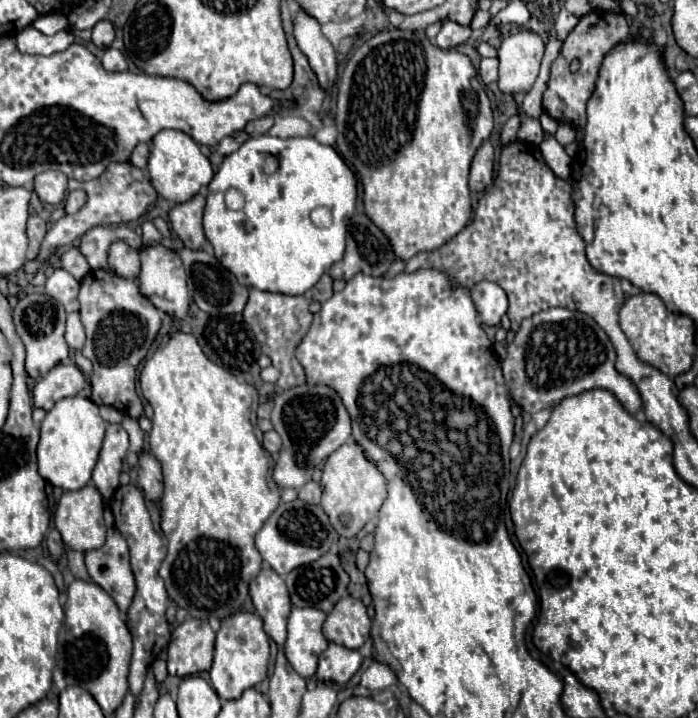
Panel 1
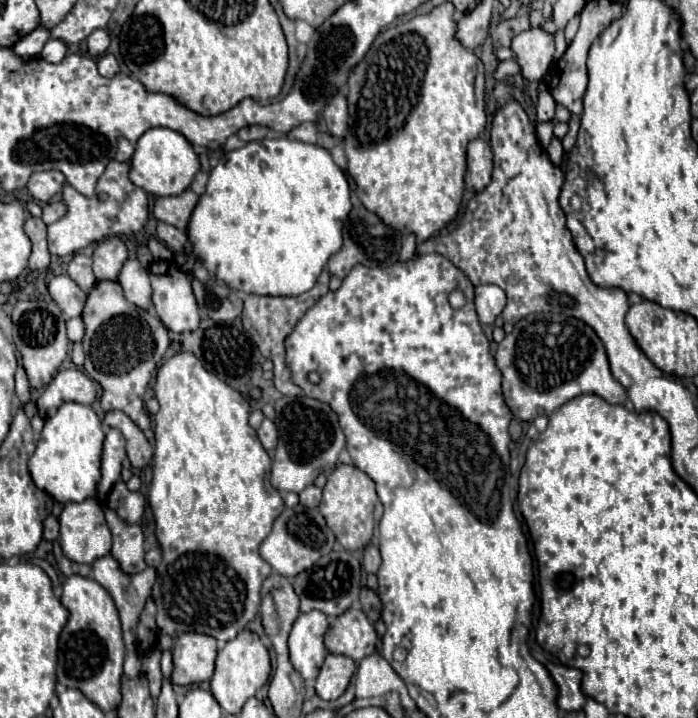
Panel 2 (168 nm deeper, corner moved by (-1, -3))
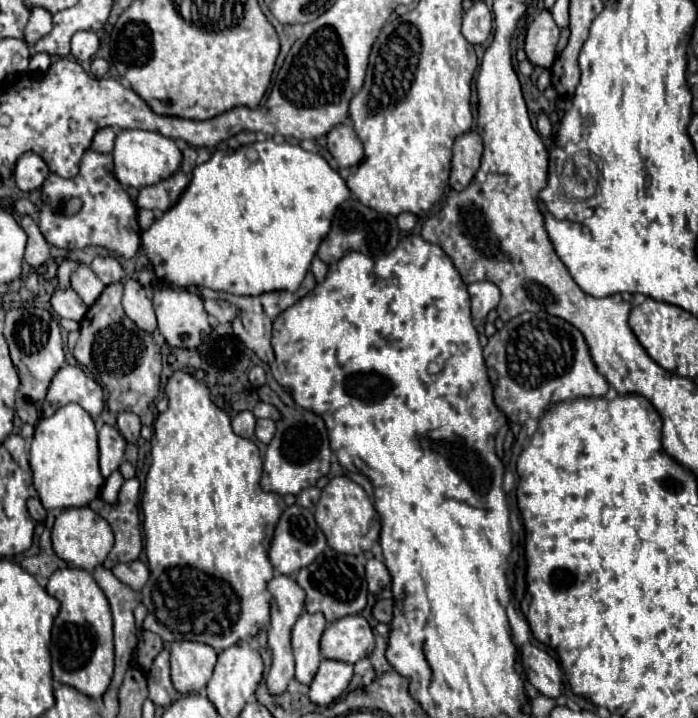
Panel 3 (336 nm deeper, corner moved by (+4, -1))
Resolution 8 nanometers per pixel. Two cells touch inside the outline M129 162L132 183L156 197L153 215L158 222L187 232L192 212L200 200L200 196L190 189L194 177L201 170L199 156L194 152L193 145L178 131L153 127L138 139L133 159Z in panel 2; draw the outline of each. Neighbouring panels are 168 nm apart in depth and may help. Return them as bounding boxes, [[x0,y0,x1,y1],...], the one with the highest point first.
[[129,127,201,198],[153,188,200,232]]

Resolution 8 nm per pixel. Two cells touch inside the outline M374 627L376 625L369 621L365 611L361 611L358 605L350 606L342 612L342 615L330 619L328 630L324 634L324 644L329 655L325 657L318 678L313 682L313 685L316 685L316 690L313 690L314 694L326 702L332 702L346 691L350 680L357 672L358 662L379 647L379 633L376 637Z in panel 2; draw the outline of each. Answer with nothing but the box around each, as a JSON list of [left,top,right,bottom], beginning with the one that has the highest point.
[[324,605,379,664],[313,653,357,702]]

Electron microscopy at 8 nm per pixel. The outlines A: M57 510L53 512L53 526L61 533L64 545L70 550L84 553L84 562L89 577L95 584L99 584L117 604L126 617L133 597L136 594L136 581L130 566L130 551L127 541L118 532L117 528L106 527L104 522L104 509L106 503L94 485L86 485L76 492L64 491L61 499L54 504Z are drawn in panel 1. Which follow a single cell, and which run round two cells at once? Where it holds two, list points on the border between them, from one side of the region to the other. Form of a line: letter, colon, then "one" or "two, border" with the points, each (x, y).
A: two, border (107, 528), (105, 530), (105, 541), (101, 546), (88, 549), (84, 553)

